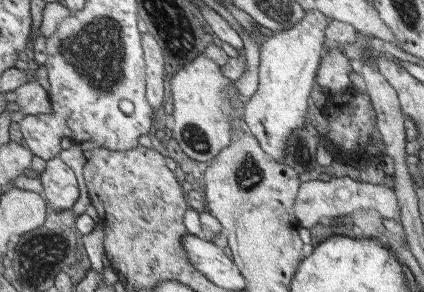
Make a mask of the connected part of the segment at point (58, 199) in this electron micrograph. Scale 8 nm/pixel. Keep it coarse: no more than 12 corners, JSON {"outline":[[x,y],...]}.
{"outline":[[56,157],[46,162],[41,193],[49,208],[68,210],[80,178]]}

